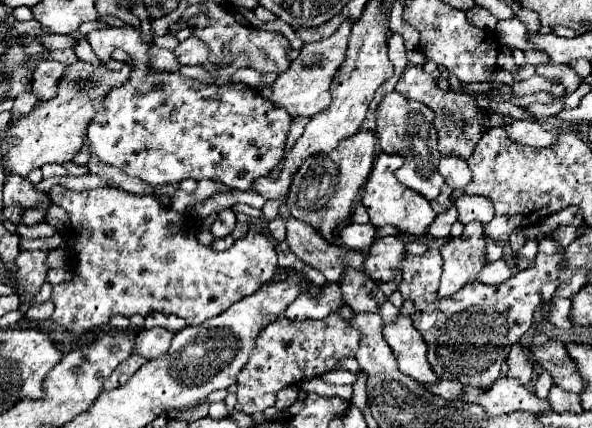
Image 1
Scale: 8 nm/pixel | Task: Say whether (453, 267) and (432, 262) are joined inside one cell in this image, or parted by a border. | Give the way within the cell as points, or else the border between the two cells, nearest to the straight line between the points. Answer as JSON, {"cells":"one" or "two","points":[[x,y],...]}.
{"cells":"two","points":[[440,251],[440,253],[442,254],[442,259],[444,259],[444,265],[438,292]]}

